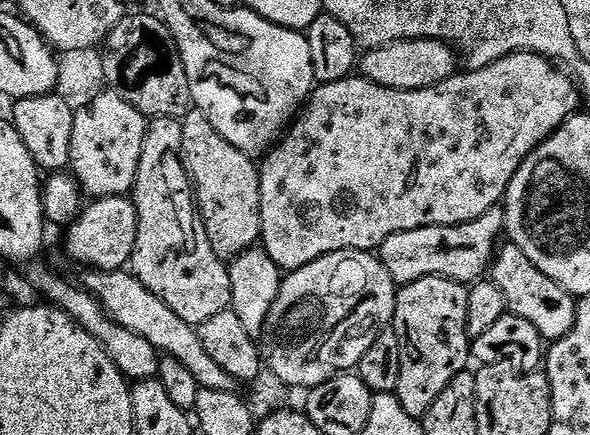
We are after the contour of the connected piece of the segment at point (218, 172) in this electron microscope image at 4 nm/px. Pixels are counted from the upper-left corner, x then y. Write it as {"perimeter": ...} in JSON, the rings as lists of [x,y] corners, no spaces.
{"perimeter":[[[196,110],[189,112],[181,121],[181,129],[181,155],[195,189],[199,219],[211,242],[211,250],[215,250],[219,259],[231,262],[261,239],[261,169],[258,161],[250,153],[231,146],[231,142],[227,142],[227,138],[223,138],[223,134],[219,134],[219,130],[211,126],[211,122],[207,122],[207,114]]]}

